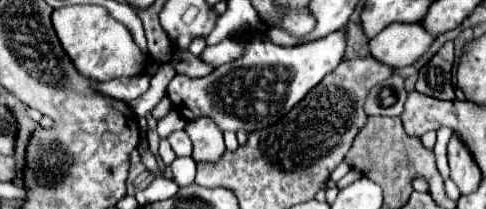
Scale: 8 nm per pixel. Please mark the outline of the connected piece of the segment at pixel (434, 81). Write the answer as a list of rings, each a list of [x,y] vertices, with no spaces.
[[[446,42],[440,52],[424,68],[420,68],[416,90],[438,100],[454,100],[456,96],[452,86],[452,64],[454,44]]]

